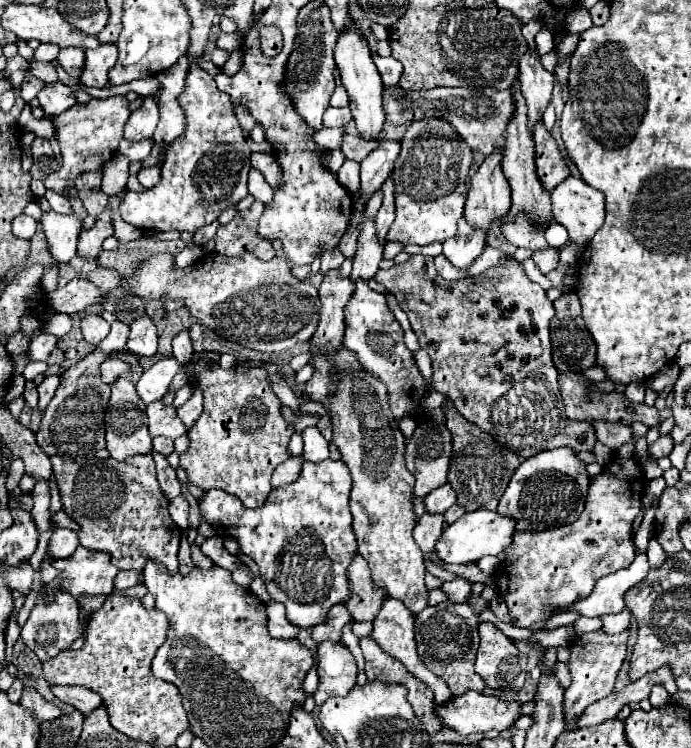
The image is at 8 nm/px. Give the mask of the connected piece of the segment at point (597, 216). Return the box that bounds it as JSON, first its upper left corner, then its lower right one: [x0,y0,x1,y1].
[551,176,605,246]

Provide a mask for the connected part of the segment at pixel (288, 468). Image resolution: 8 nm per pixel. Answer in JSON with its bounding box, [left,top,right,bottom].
[271,456,303,488]

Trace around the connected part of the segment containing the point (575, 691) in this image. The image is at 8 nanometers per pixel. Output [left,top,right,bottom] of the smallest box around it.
[565,628,629,728]

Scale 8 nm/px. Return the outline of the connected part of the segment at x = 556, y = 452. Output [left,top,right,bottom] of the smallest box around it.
[499,448,591,532]

